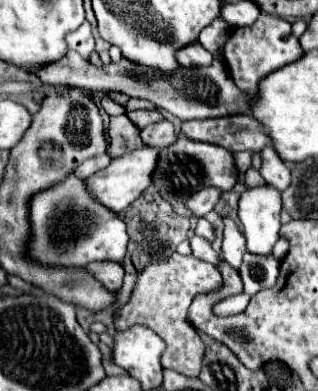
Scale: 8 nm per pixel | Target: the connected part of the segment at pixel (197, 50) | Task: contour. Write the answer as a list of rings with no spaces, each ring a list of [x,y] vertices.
[[[190,44],[190,46],[186,46],[184,50],[180,50],[178,54],[176,54],[176,58],[178,58],[178,62],[182,64],[182,66],[210,66],[212,64],[212,54],[202,46],[202,44]]]

